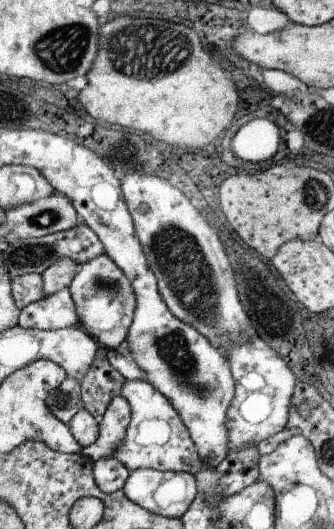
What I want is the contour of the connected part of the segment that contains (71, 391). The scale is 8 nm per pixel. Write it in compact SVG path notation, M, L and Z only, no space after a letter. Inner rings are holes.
M68 378L63 382L63 385L50 394L47 398L47 405L59 421L68 425L72 417L84 408L81 383L73 378Z

